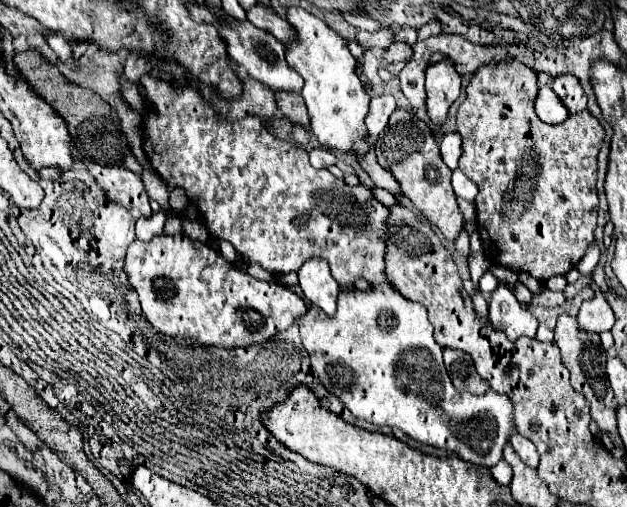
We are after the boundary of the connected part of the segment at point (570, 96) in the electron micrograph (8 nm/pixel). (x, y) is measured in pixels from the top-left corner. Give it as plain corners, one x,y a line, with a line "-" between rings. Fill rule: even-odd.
571,74
557,76
551,88
561,98
561,102
567,106
569,112
581,112
587,108
587,96
575,76
571,76

